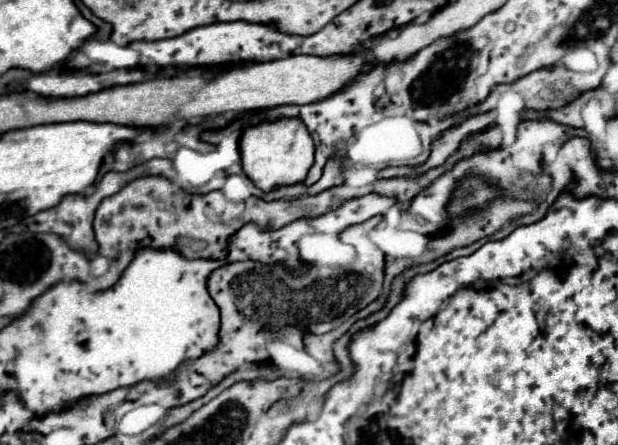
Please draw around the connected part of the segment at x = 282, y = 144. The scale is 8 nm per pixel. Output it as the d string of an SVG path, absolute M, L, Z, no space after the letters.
M285 118L277 122L265 122L255 128L247 128L239 140L239 152L245 176L263 192L303 182L307 178L309 168L315 162L313 140L305 124L297 118Z

